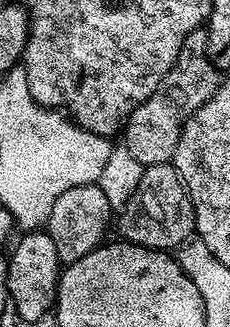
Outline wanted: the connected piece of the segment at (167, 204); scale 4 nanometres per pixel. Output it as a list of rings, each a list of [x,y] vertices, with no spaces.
[[[161,162],[143,169],[138,189],[124,204],[122,215],[117,215],[116,230],[123,239],[150,250],[177,251],[178,247],[191,241],[195,233],[194,201],[182,182],[178,170],[170,162]]]

